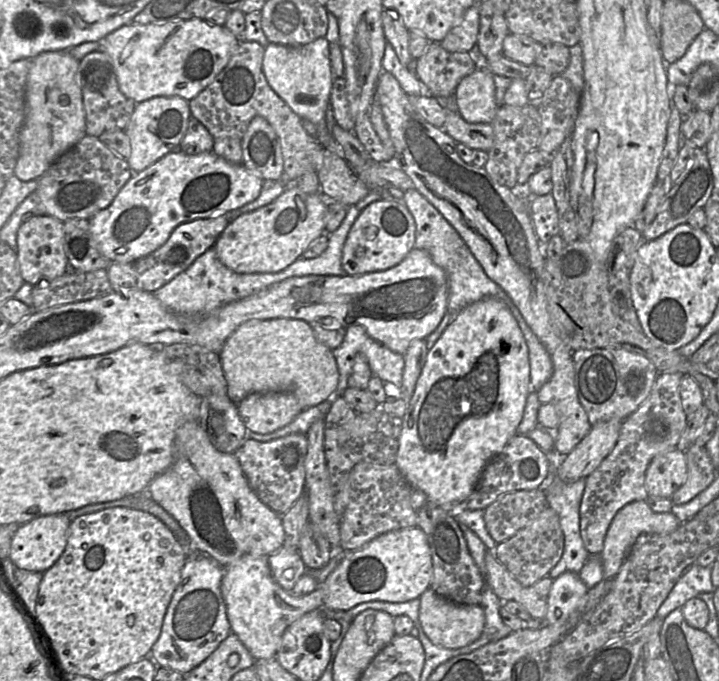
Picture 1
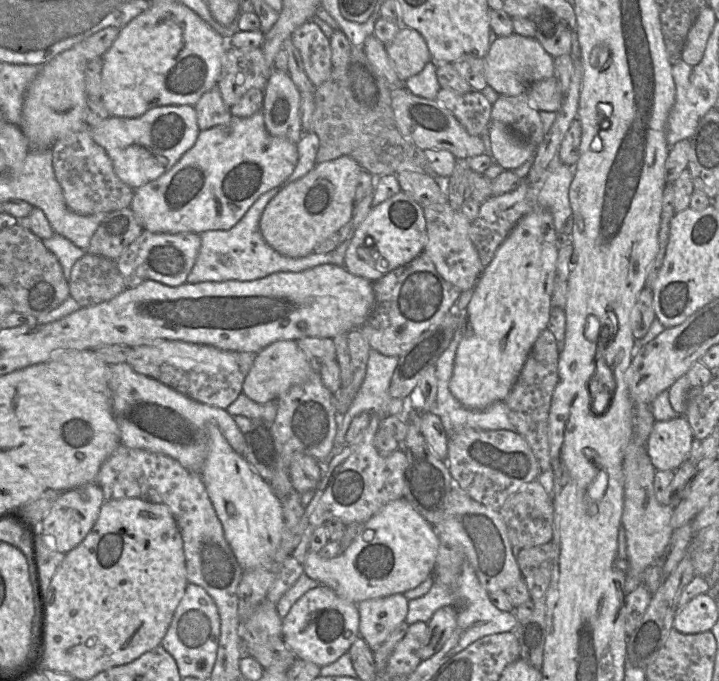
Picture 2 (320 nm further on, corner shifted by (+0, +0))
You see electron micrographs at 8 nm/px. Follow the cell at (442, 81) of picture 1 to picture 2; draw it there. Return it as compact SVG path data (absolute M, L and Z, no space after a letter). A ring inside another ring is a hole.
M441 88L437 100L444 104L472 136L481 137L484 129L491 123L492 104L481 91L457 94Z

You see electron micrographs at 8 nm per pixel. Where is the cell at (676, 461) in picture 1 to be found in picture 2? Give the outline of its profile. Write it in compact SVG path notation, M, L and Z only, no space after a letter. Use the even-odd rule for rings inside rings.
M685 416L655 422L647 451L655 469L676 471L688 461L694 435Z

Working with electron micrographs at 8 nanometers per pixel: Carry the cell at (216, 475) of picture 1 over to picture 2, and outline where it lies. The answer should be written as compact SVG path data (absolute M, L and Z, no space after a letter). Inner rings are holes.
M126 362L108 366L112 413L122 445L169 456L187 470L201 474L209 449L208 425L214 424L230 446L245 457L245 434L226 409L196 401L135 372Z

